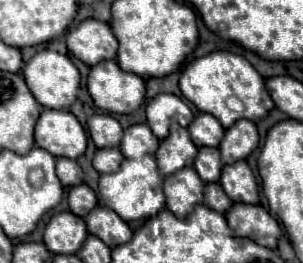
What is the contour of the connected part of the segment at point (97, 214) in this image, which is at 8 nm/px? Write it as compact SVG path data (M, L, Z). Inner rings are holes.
M96 207L86 217L88 233L102 239L108 247L118 247L132 239L132 229L108 207Z

